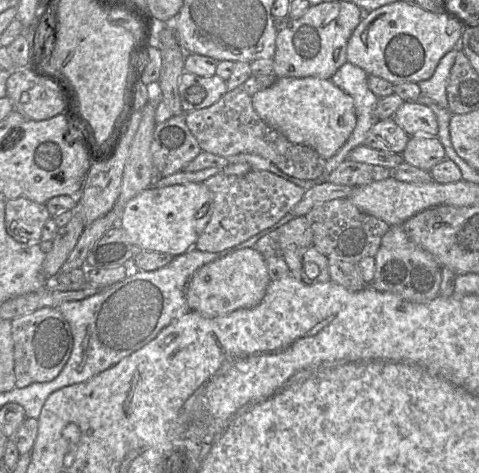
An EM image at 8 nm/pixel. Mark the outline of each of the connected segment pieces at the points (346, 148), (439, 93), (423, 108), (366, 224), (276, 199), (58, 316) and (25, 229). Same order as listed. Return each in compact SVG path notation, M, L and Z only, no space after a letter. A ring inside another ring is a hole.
M346 62L330 79L353 98L357 123L345 144L334 156L326 160L322 175L315 179L316 185L328 182L330 174L347 159L350 151L363 145L368 131L377 121L374 108L379 98L369 89L367 78L368 74L362 68Z
M458 47L450 50L439 61L433 76L428 80L417 83L422 96L432 99L444 108L448 108L446 88L457 53Z
M406 101L392 118L410 137L415 135L437 136L436 115L424 104Z
M349 198L324 202L308 212L307 218L313 232L313 246L328 260L341 260L357 264L365 257L375 257L383 236L390 226L360 209Z
M252 170L244 175L225 175L220 172L203 183L212 194L213 210L194 248L205 252L221 252L273 226L290 213L305 194L303 188L264 170Z
M43 307L11 320L14 342L15 386L24 388L58 376L69 359L73 336L69 323L56 307Z
M25 197L5 202L5 226L8 234L16 241L41 241L44 223L51 215L45 204Z

